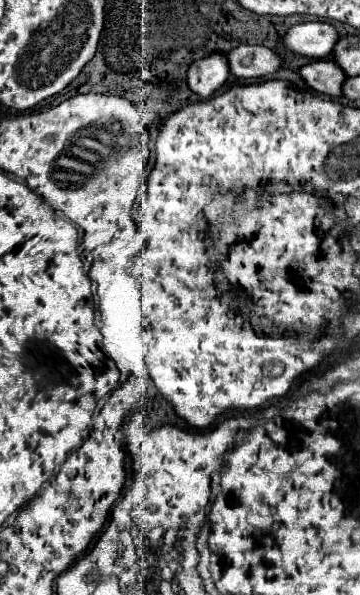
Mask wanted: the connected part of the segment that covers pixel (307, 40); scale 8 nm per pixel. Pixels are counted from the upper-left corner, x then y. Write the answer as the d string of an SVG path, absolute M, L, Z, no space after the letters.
M311 20L311 22L293 26L283 40L287 48L297 54L303 54L309 58L325 58L333 52L339 40L339 32L335 26L327 22Z

